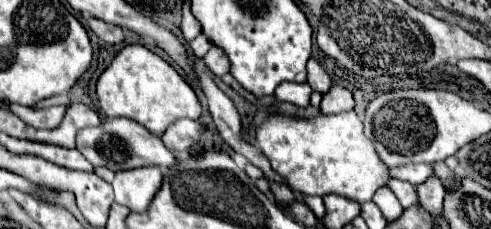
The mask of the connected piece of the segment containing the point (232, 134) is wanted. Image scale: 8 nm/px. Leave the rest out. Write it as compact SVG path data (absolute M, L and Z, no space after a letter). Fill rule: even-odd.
M196 70L196 74L198 74L198 80L200 80L204 94L208 98L208 106L210 106L210 114L214 118L214 124L216 124L220 136L224 138L224 142L230 144L230 148L234 152L248 158L248 162L258 166L270 182L286 184L284 178L280 178L280 174L276 174L272 170L268 158L264 158L264 154L260 154L260 150L252 142L242 138L242 120L240 120L240 114L238 114L236 106L232 104L232 100L214 84L214 80L208 74L202 74L198 70Z

